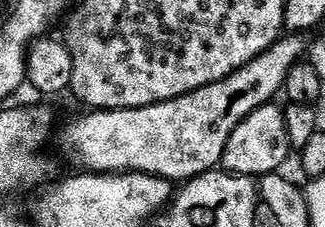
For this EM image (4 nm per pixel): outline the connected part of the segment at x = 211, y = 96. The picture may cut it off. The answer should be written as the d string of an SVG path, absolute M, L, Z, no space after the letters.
M288 35L275 41L265 53L258 55L246 67L234 71L226 79L210 83L198 91L190 91L178 99L154 103L137 109L101 109L76 117L60 133L60 153L72 165L81 165L89 173L149 173L151 177L165 177L173 183L187 183L194 177L213 172L223 162L230 135L258 107L277 100L283 90L285 77L305 56L306 45L299 36Z

